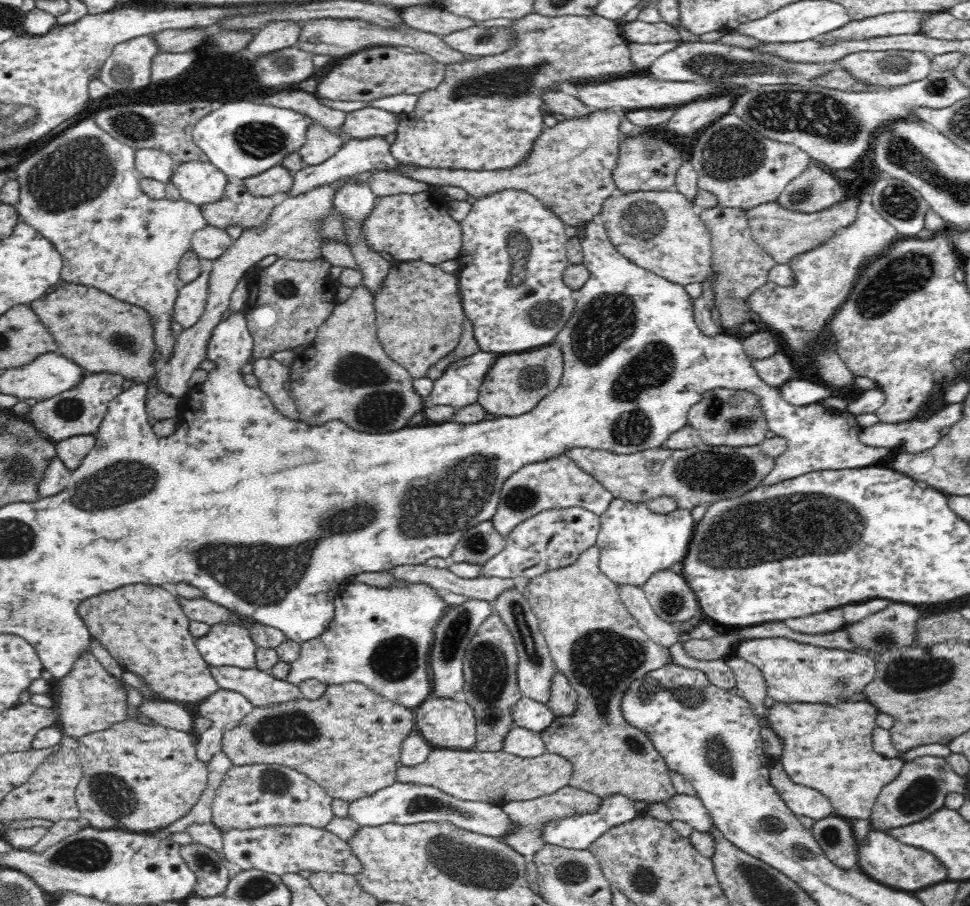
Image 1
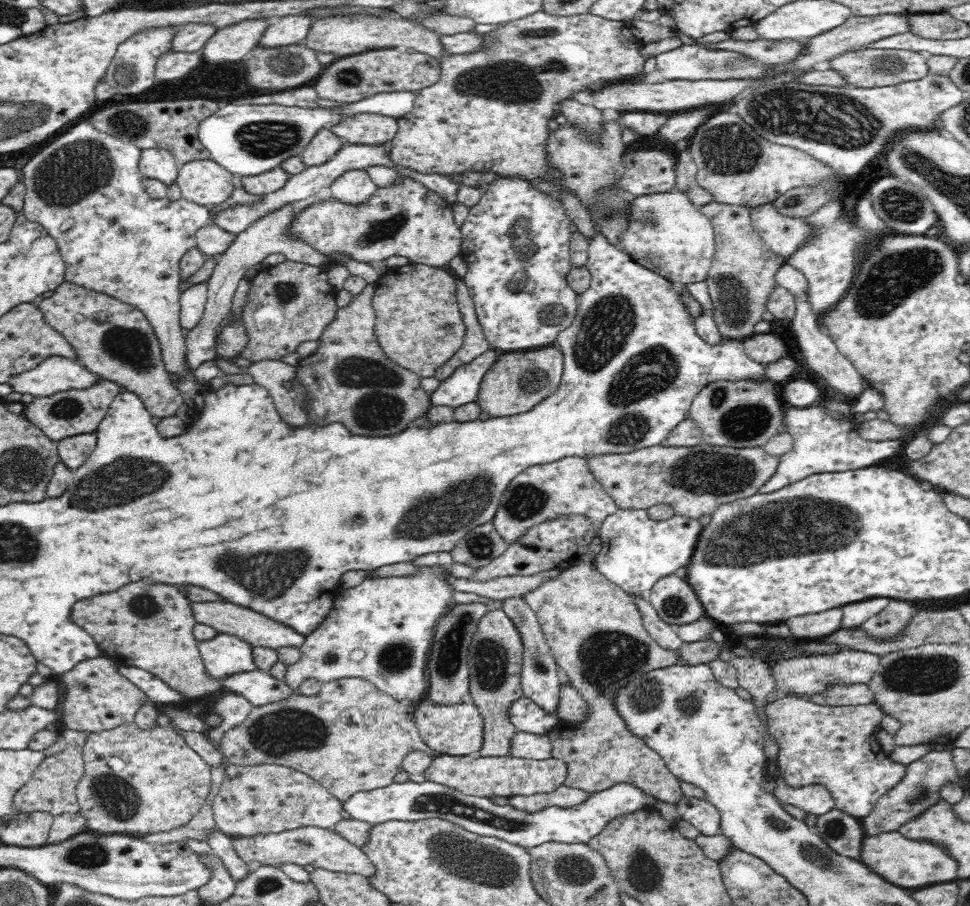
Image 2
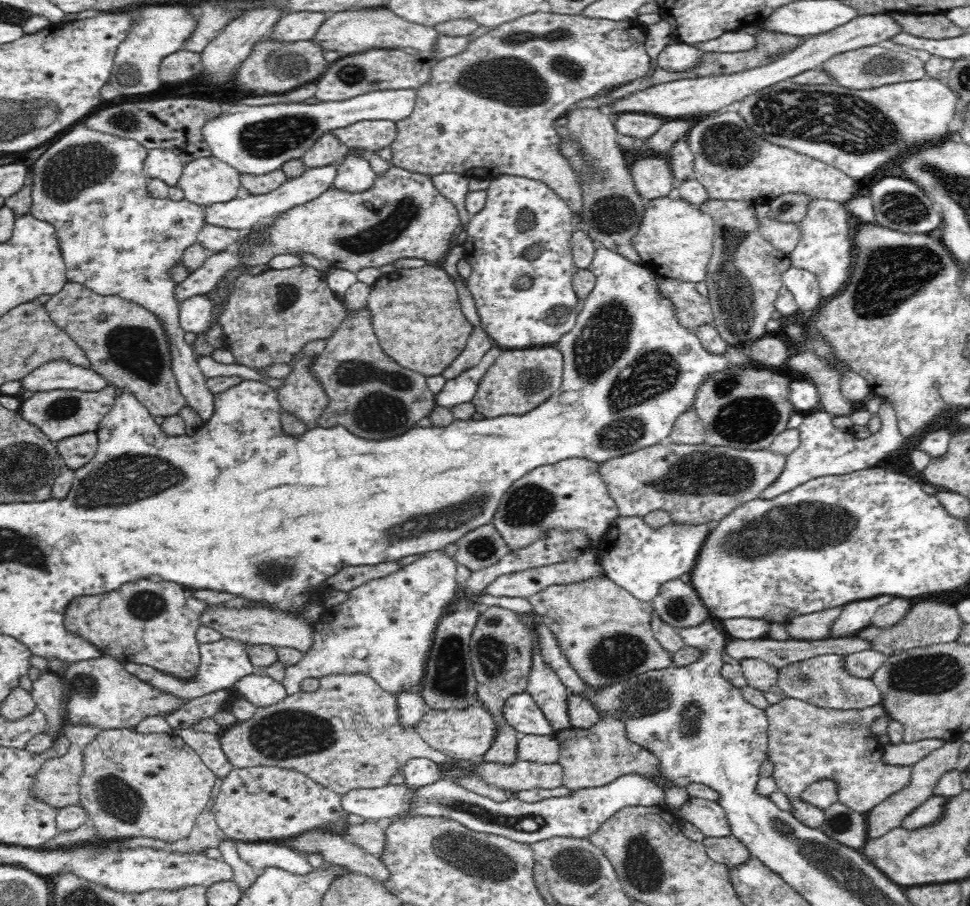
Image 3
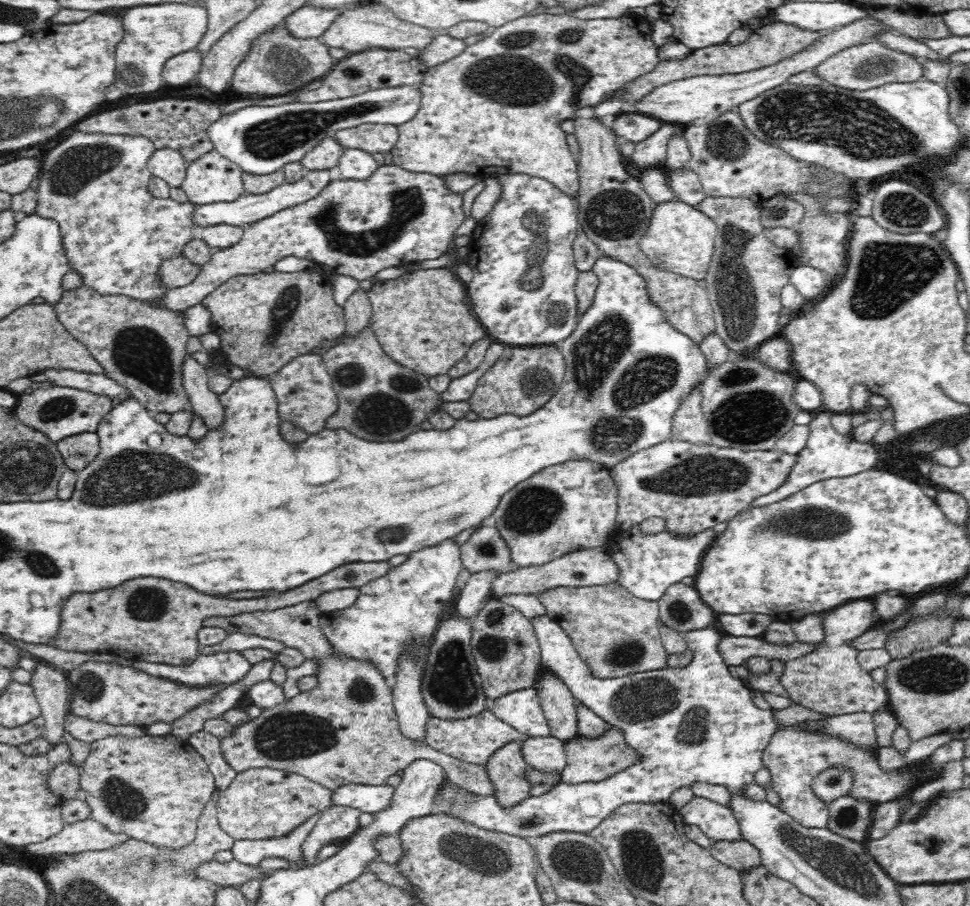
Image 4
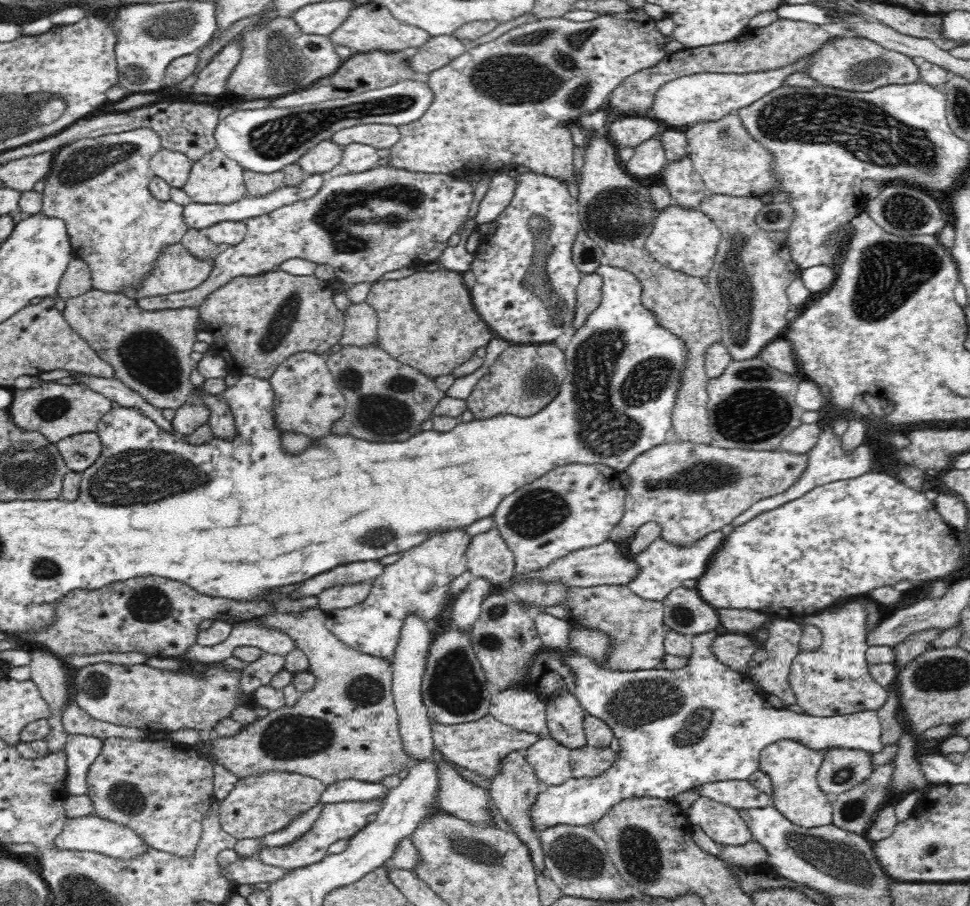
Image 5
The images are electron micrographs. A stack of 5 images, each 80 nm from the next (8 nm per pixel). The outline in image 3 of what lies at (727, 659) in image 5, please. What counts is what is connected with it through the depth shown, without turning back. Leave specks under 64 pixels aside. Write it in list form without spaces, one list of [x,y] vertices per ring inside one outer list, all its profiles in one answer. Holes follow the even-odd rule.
[[[859,636],[842,637],[837,639],[831,639],[828,637],[824,640],[815,641],[799,641],[791,638],[790,640],[780,642],[770,638],[754,640],[732,638],[730,642],[725,644],[724,648],[726,655],[736,661],[742,661],[748,658],[760,659],[778,669],[802,660],[807,660],[808,658],[818,657],[824,654],[850,655],[853,653],[862,652],[862,650],[872,650],[872,643],[870,643],[870,641],[866,640],[865,638],[860,638]]]

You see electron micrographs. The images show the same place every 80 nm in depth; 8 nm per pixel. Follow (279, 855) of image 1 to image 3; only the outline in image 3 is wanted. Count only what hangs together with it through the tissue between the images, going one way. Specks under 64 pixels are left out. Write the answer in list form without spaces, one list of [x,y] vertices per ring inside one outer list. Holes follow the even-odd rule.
[[[310,829],[297,837],[276,839],[275,842],[285,844],[300,854],[322,854],[323,864],[334,863],[334,865],[349,868],[354,873],[365,874],[378,881],[386,882],[391,875],[381,859],[367,853],[345,836],[330,833],[330,831]]]

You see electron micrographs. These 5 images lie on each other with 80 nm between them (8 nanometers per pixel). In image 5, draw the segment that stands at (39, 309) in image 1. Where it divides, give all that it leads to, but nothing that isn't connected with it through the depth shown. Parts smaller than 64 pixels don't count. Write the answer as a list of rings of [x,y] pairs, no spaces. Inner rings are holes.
[[[96,289],[66,300],[63,317],[96,354],[115,368],[117,378],[140,393],[146,402],[162,409],[180,408],[189,402],[191,374],[196,362],[190,358],[196,342],[199,306],[166,310],[142,310],[124,293]]]

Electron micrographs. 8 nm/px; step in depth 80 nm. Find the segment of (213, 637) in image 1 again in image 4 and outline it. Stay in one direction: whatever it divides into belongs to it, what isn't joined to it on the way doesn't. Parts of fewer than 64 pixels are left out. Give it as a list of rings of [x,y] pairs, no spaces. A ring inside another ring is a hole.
[[[239,652],[217,653],[216,655],[200,655],[190,665],[168,665],[146,661],[136,661],[134,668],[139,668],[152,676],[167,678],[172,682],[181,682],[190,686],[212,686],[216,683],[234,683],[240,680],[249,670],[250,663]]]

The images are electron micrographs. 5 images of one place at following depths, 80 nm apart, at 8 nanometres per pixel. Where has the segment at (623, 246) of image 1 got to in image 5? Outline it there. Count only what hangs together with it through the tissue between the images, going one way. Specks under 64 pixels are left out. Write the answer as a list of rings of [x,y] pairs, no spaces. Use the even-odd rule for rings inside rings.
[[[678,205],[671,206],[659,211],[651,233],[646,249],[659,263],[690,276],[708,276],[721,245],[720,229],[709,216],[699,209],[688,210]]]

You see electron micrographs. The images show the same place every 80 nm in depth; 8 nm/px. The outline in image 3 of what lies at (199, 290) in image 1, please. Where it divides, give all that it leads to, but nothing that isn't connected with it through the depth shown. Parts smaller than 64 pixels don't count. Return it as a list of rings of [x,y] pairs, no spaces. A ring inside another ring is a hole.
[[[196,295],[179,304],[179,323],[184,332],[199,335],[206,333],[214,324],[213,308],[208,296]]]

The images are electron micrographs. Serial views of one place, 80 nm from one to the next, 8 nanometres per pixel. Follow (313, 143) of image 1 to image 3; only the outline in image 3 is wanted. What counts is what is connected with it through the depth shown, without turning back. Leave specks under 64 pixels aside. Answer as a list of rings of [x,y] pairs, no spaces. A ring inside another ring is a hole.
[[[332,133],[324,134],[318,142],[304,153],[302,162],[306,168],[321,168],[340,163],[350,150]]]

